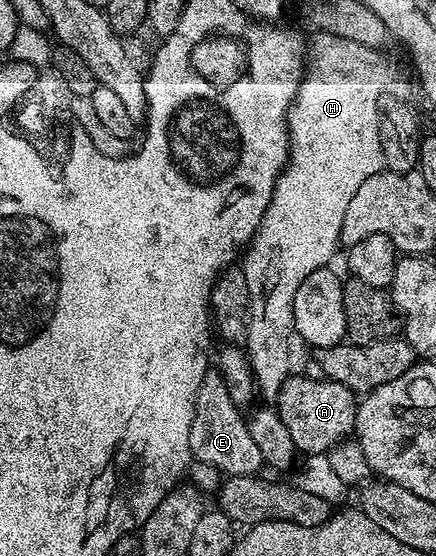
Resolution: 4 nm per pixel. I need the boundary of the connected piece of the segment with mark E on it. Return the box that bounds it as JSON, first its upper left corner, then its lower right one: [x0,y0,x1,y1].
[190,371,265,476]

